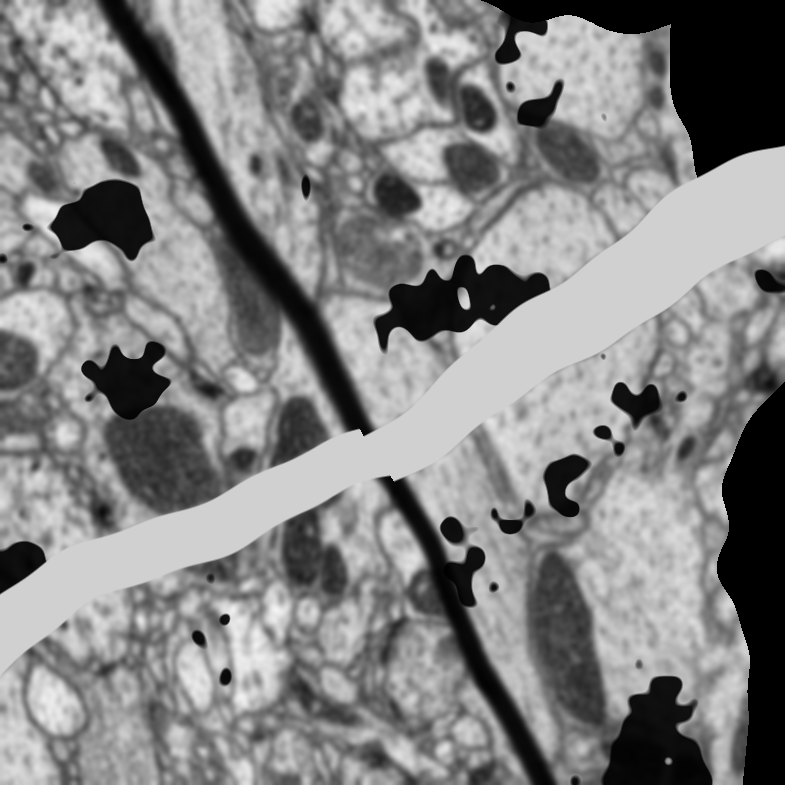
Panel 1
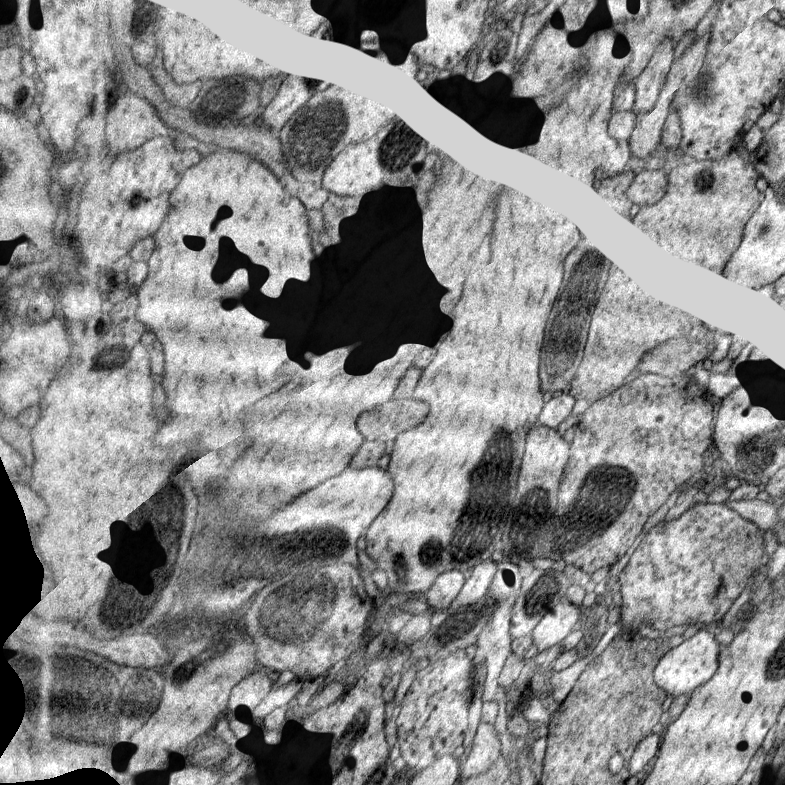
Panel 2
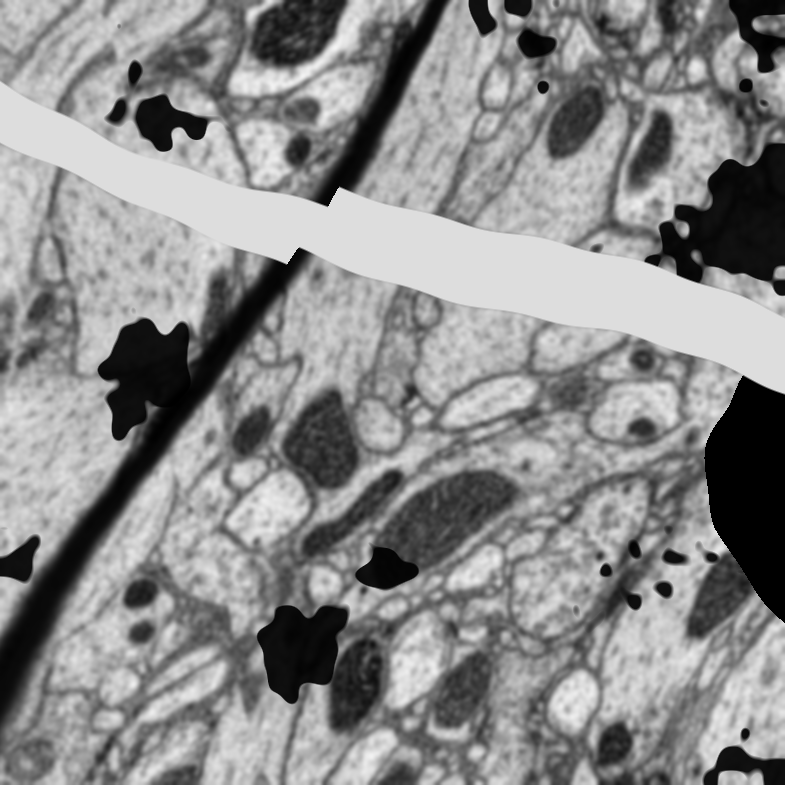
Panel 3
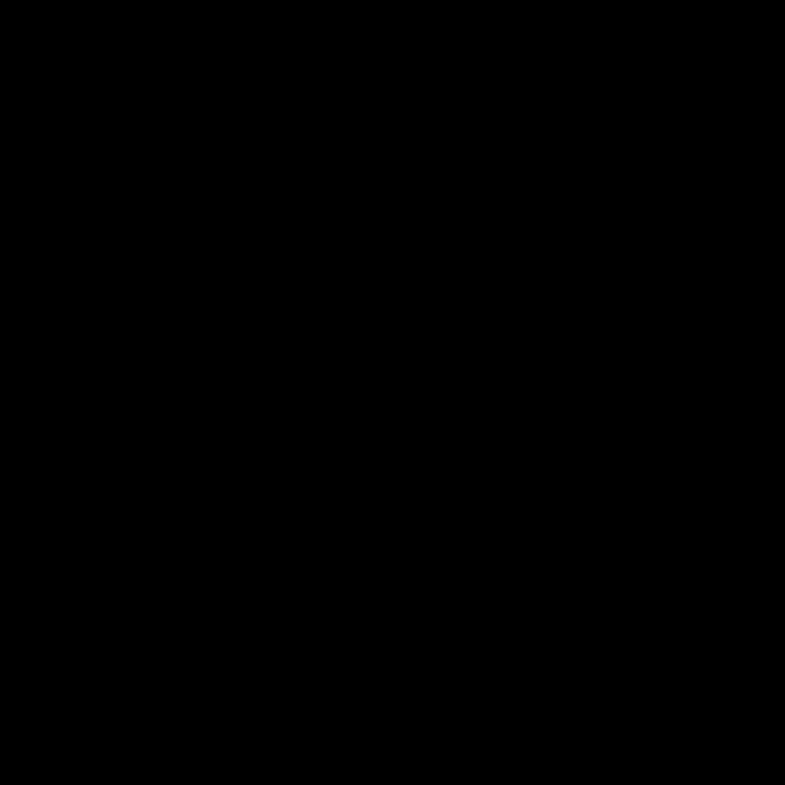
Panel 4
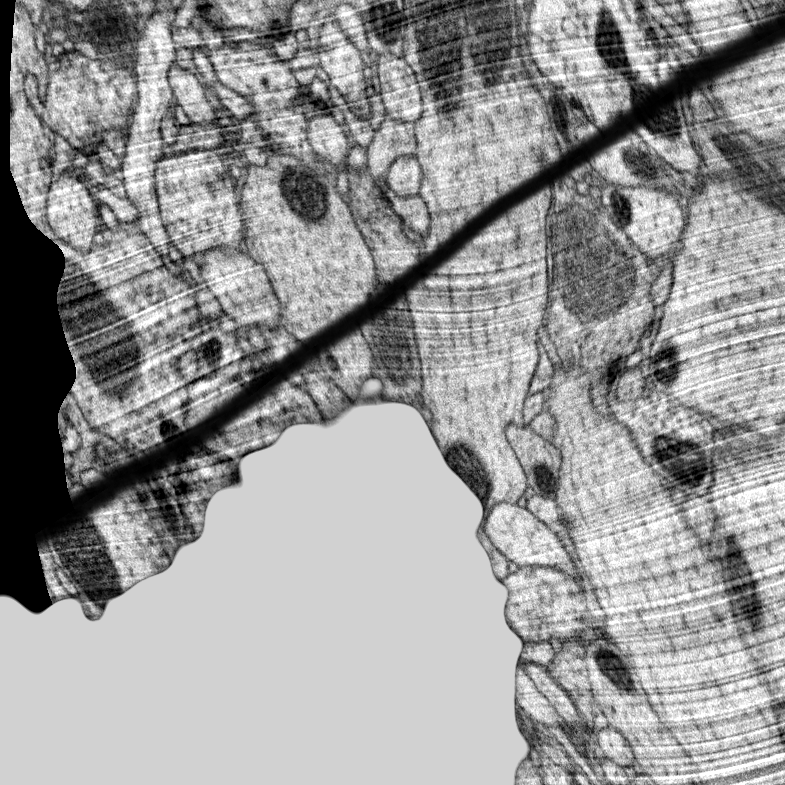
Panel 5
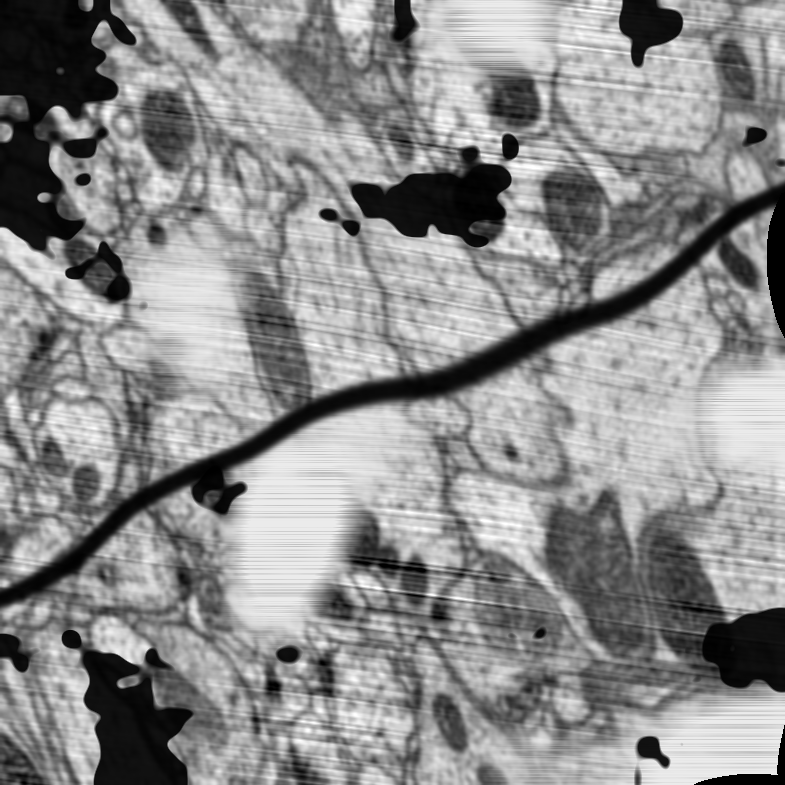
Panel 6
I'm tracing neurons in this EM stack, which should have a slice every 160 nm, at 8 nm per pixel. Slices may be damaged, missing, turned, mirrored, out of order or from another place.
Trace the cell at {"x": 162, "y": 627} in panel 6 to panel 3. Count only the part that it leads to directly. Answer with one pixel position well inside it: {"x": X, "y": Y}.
{"x": 521, "y": 678}

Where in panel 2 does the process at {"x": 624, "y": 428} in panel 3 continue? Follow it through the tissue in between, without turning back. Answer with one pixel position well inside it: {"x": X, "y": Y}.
{"x": 757, "y": 427}

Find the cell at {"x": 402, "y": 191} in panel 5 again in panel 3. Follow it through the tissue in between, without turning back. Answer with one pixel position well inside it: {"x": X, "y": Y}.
{"x": 496, "y": 88}

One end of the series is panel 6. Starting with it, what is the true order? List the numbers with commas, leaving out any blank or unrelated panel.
6, 2, 1, 5, 3

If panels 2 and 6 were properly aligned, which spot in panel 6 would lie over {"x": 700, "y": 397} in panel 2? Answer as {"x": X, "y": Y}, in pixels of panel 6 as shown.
{"x": 148, "y": 420}

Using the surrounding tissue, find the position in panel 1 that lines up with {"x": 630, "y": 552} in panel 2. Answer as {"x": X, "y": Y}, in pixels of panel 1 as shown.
{"x": 84, "y": 505}

